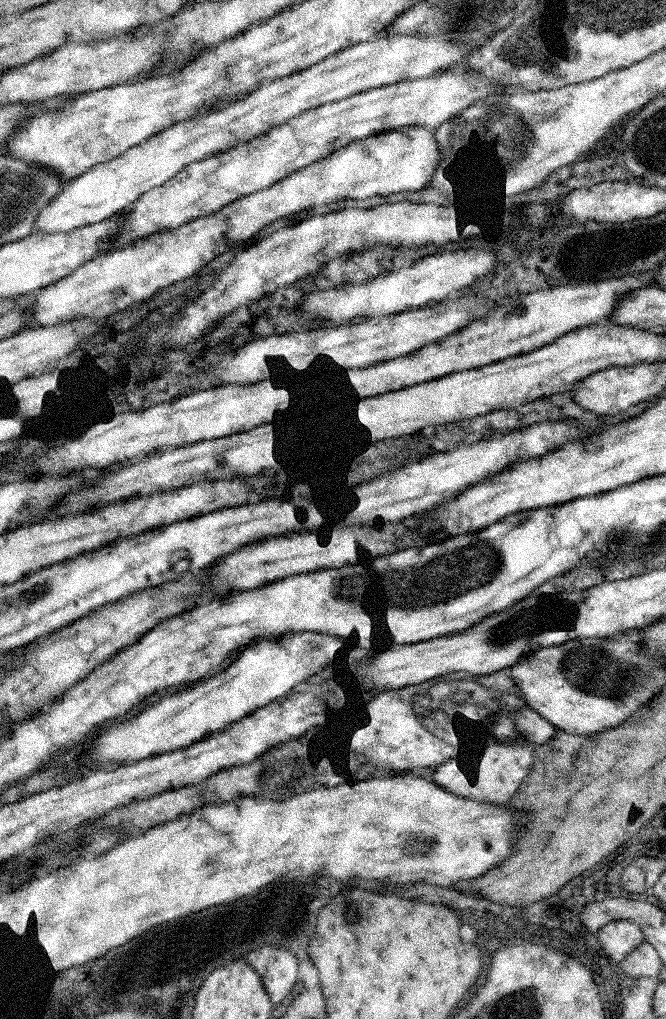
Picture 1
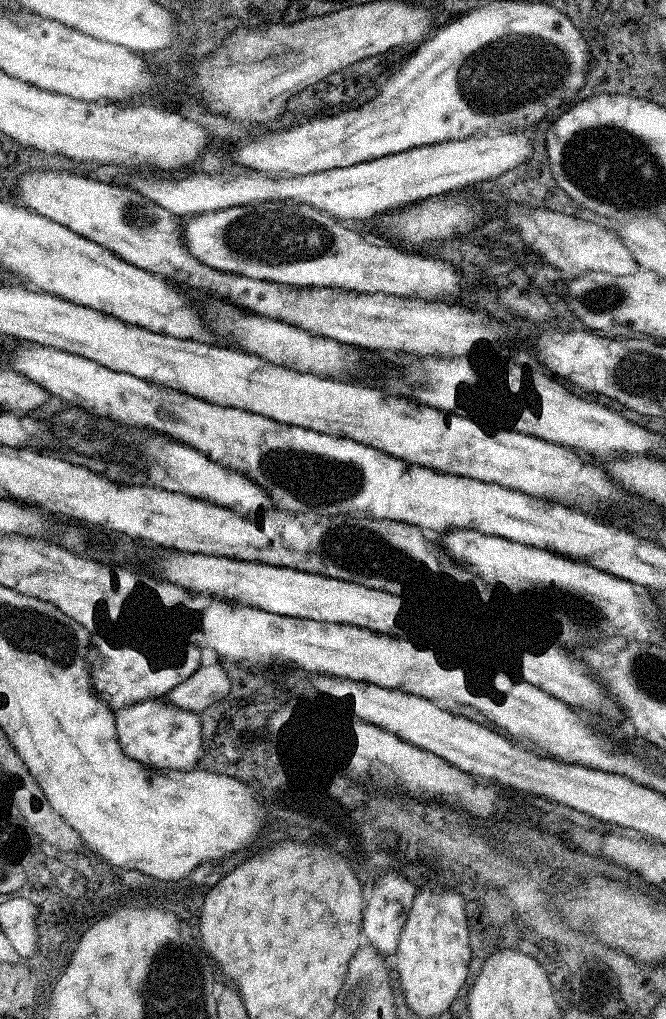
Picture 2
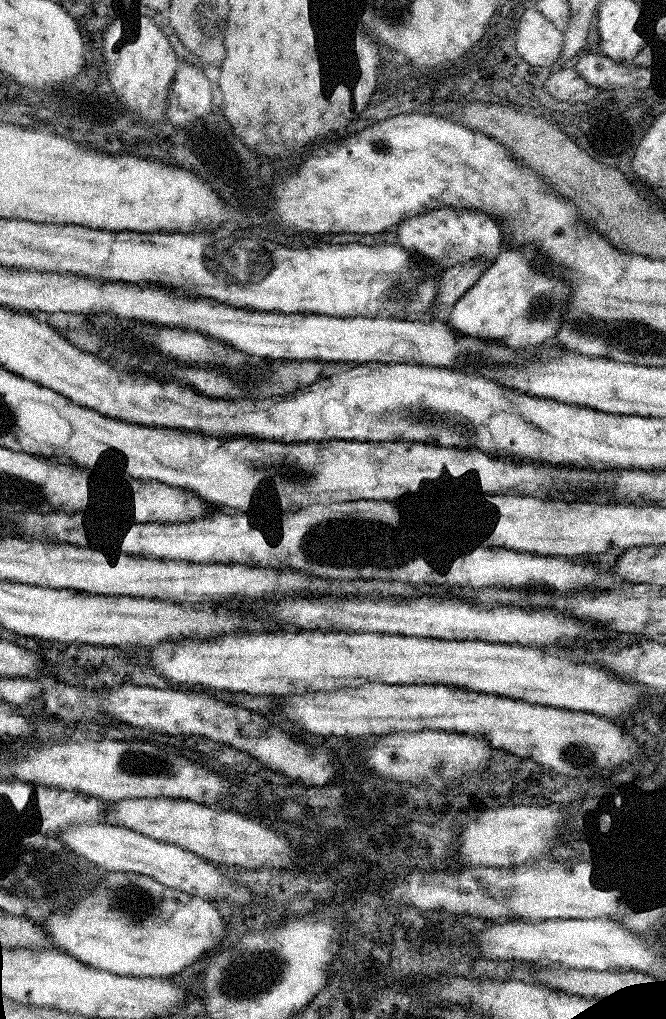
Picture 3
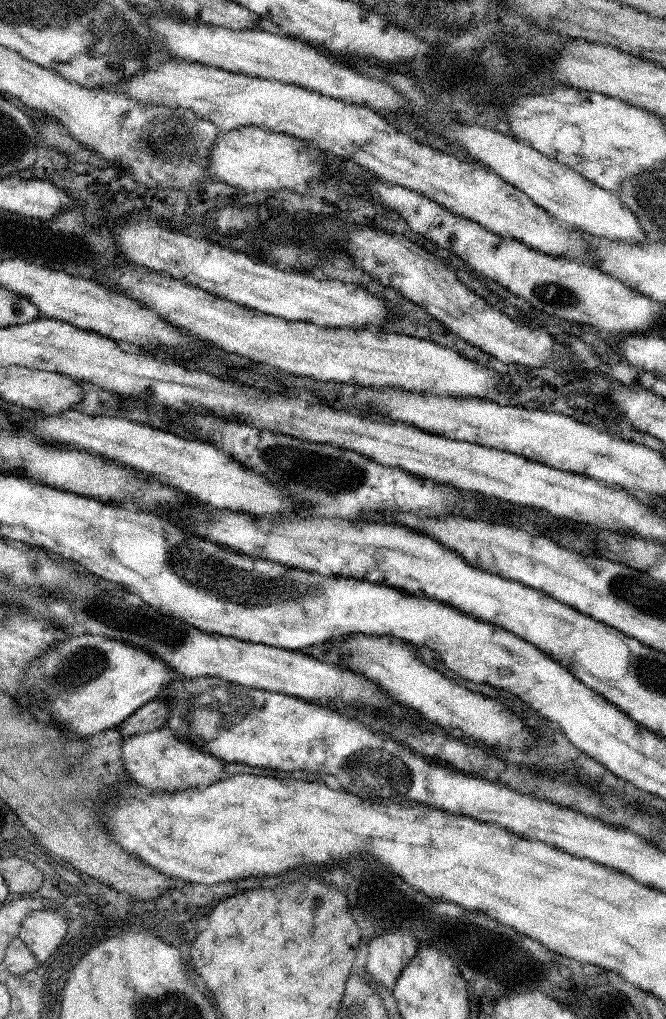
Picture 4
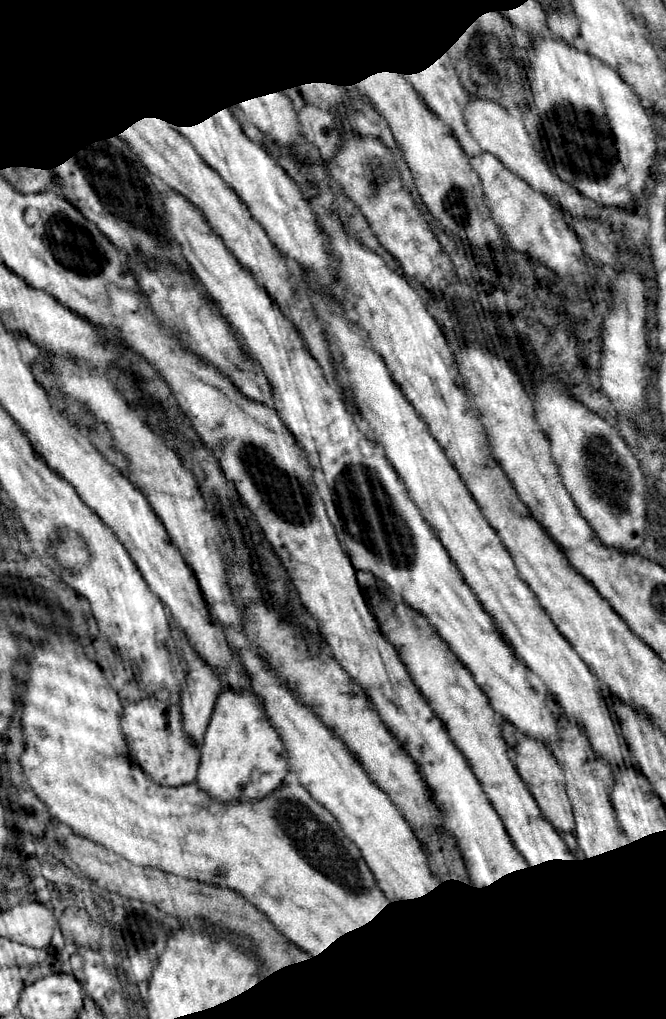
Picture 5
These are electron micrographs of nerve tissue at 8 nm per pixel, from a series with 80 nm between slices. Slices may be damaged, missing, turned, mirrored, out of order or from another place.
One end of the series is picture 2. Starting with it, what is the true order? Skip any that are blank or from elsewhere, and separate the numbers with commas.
2, 5, 3, 4, 1

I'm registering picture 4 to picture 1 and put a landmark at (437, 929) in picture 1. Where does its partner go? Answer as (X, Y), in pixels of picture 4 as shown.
(228, 929)

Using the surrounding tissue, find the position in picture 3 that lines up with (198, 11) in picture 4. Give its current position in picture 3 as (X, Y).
(567, 970)

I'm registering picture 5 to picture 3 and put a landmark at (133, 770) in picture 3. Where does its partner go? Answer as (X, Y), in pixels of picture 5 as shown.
(462, 208)

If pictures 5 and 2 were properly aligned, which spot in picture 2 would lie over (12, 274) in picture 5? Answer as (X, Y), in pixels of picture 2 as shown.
(653, 745)

